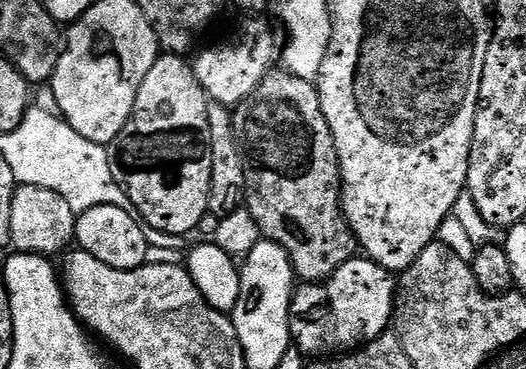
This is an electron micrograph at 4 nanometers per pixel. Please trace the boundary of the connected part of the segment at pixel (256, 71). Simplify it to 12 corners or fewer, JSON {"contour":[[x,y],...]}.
{"contour":[[262,18],[192,67],[215,105],[236,106],[270,75],[280,44]]}

